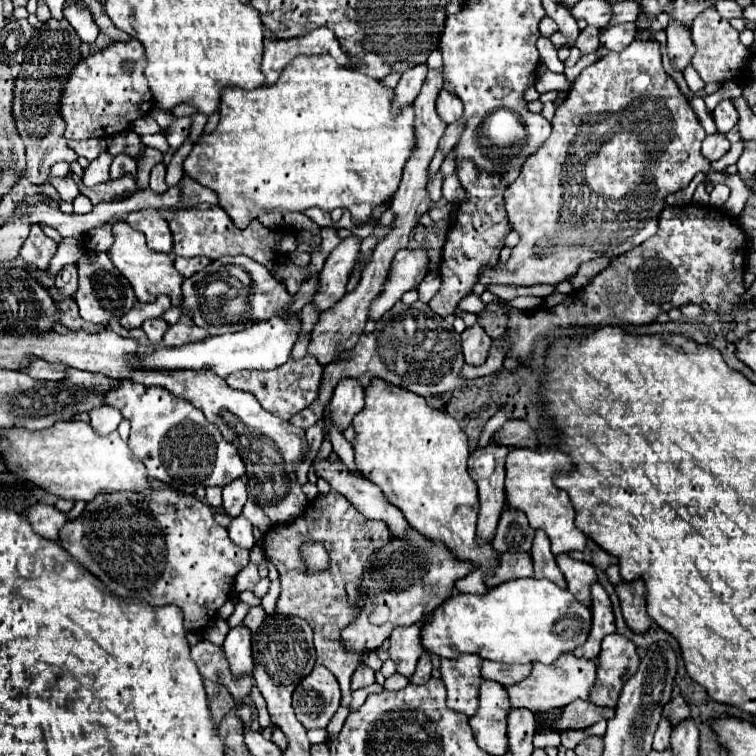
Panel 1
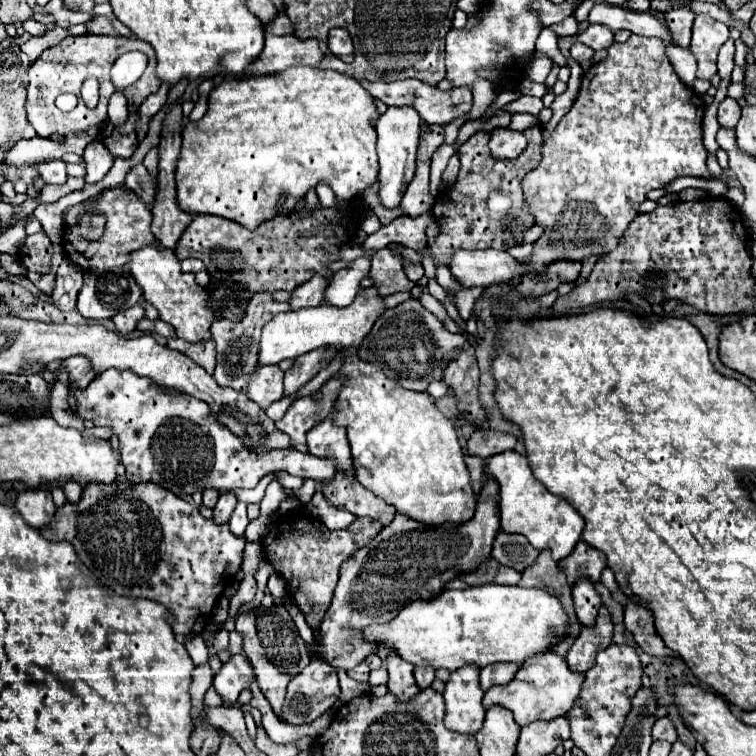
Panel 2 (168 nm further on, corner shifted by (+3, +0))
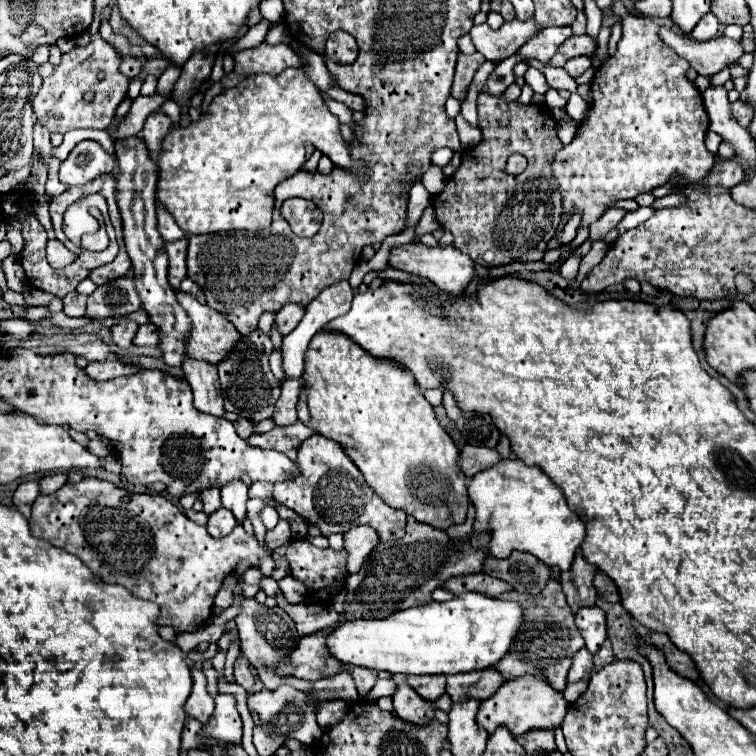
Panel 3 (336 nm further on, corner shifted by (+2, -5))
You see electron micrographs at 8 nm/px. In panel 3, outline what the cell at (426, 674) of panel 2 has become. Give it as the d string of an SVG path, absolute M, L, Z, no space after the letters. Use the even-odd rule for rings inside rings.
M407 676L407 684L429 702L445 692L445 676Z

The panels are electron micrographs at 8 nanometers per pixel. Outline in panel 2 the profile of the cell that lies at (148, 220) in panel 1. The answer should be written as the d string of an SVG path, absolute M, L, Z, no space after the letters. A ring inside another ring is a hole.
M122 185L120 187L112 187L112 189L104 189L92 205L88 205L88 207L86 205L76 205L76 207L68 207L64 211L64 227L66 227L66 233L64 233L64 251L66 251L66 255L68 255L68 259L72 263L76 263L78 267L82 267L86 271L90 271L90 269L112 269L112 267L120 267L120 265L126 265L128 263L130 253L134 249L140 249L144 245L156 243L156 239L154 239L154 235L150 231L150 223L152 223L152 213L138 199L136 193L128 191ZM84 211L102 211L108 217L104 237L100 241L96 241L96 243L84 241L78 235L76 219Z

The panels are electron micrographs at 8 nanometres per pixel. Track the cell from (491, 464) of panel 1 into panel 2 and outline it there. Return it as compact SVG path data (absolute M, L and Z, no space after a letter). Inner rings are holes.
M492 477L486 479L474 517L462 525L424 525L402 513L396 513L394 521L384 527L382 533L372 539L372 543L364 545L360 551L356 551L356 555L342 563L332 605L326 611L320 627L314 631L316 643L310 653L322 661L326 659L326 663L336 669L348 671L356 667L370 651L376 649L376 645L362 641L362 631L366 625L386 623L412 601L434 599L442 593L450 579L474 571L474 567L490 557L498 531L498 485ZM346 629L354 629L354 635L358 637L344 633Z

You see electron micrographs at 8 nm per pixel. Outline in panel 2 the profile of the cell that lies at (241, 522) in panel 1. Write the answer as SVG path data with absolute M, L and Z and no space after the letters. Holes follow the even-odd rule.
M238 501L238 505L236 505L236 509L234 509L234 513L232 513L232 517L230 517L228 525L230 525L230 529L232 529L232 533L234 533L234 535L244 535L244 529L246 529L246 525L248 525L248 517L246 517L246 503Z

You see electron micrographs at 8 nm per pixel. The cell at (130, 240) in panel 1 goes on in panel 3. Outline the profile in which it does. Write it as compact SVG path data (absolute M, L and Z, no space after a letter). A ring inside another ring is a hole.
M177 290L175 296L193 322L189 338L185 340L187 354L197 356L199 360L209 360L211 364L219 364L225 358L225 352L233 348L233 340L237 340L241 334L221 312L199 304L189 292Z

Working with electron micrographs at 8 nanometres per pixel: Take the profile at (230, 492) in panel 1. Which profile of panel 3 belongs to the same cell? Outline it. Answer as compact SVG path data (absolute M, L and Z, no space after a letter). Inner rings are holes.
M219 508L217 512L213 512L209 516L207 530L209 530L209 534L213 538L221 538L221 536L229 534L233 528L235 528L235 518L233 518L233 514L227 508Z

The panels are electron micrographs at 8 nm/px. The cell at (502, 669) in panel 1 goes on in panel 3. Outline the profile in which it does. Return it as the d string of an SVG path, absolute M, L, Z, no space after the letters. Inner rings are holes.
M485 668L485 672L467 672L447 678L447 694L453 702L463 702L469 698L487 700L505 682L503 674L495 668Z

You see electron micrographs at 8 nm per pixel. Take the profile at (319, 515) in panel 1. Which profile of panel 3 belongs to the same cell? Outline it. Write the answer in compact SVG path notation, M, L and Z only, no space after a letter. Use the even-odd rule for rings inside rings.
M293 538L287 544L285 556L287 556L289 568L291 568L291 576L305 584L309 600L329 604L343 590L343 582L345 582L345 574L347 574L347 550L345 548L343 550L333 550L333 548L323 550L323 548L313 546L305 538Z

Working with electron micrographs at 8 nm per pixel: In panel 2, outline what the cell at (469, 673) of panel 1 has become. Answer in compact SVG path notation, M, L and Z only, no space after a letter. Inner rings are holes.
M476 665L452 671L444 691L444 701L446 701L444 725L456 733L466 733L466 735L478 733L484 723L482 697L484 691L478 685Z

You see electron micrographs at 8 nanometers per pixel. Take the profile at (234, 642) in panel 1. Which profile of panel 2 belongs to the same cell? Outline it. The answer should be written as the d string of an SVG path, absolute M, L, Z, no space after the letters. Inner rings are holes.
M232 655L228 663L222 665L220 673L214 677L214 689L222 697L224 705L236 703L242 689L250 687L254 679L254 669L246 655Z

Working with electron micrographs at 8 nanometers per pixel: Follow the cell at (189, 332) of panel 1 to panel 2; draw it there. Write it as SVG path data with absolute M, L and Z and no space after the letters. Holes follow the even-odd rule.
M172 337L168 341L168 347L174 351L180 351L182 355L188 355L196 365L204 367L204 371L208 371L210 375L214 373L216 367L216 347L212 341L202 341L202 343L186 343L182 339Z

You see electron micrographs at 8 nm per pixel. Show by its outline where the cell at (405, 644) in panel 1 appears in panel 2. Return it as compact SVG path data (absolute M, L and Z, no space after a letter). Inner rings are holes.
M390 653L386 669L388 669L388 675L390 675L388 691L392 695L396 695L400 701L408 701L408 699L412 699L414 695L420 693L420 689L414 681L414 673L412 673L414 665L400 659L396 653Z

